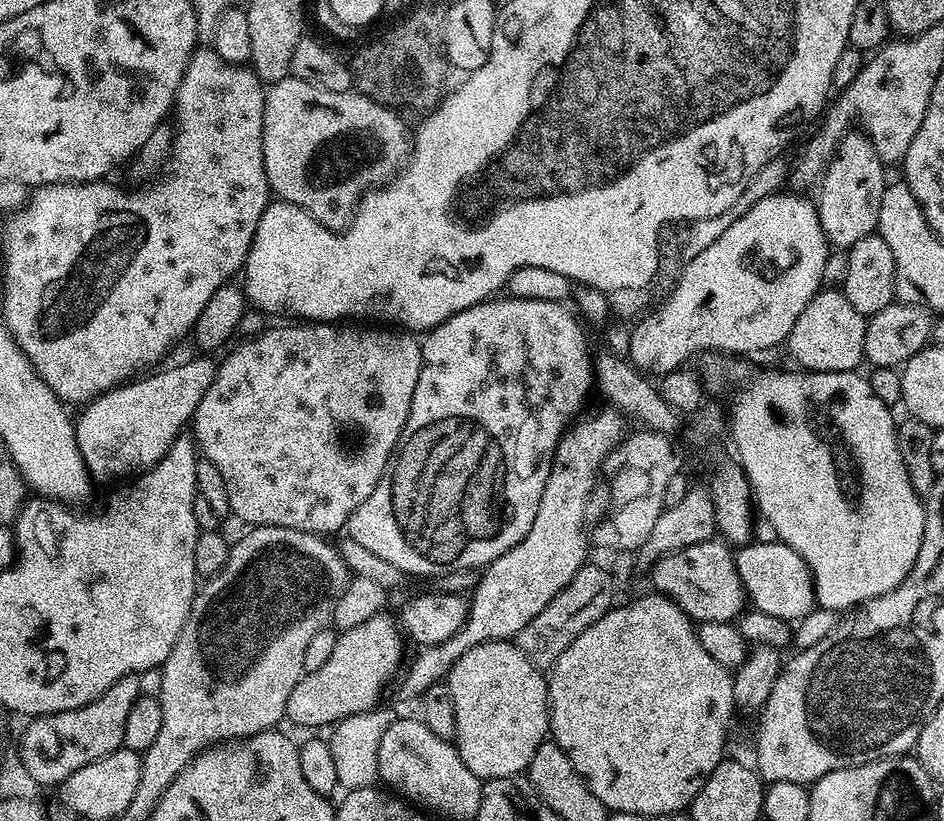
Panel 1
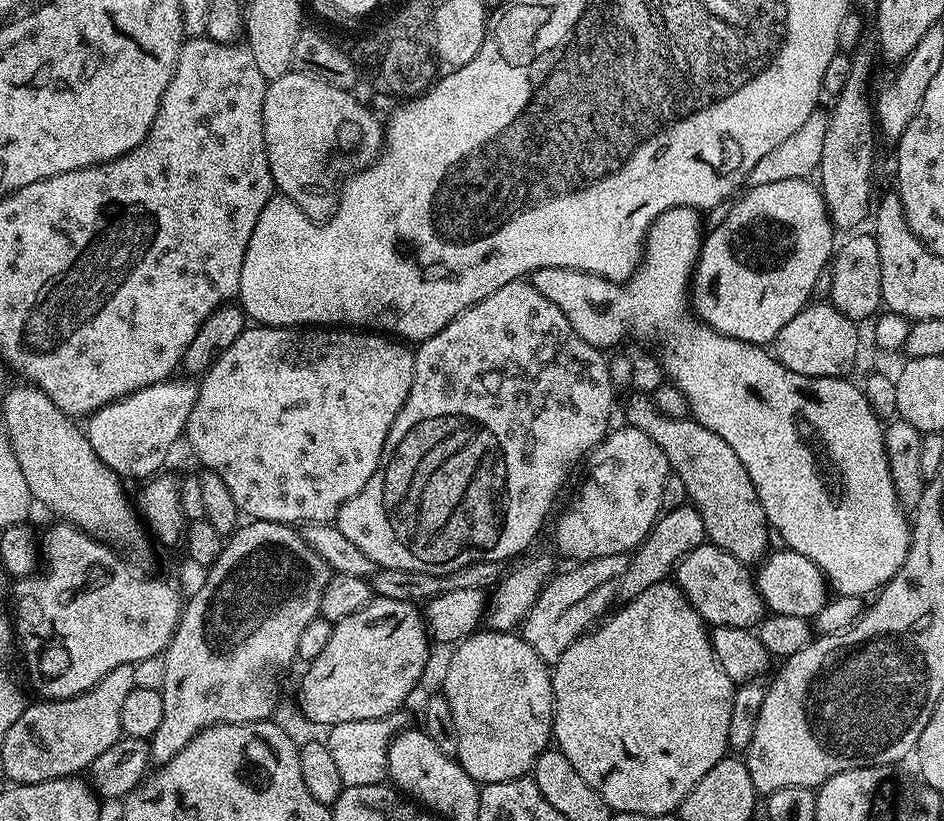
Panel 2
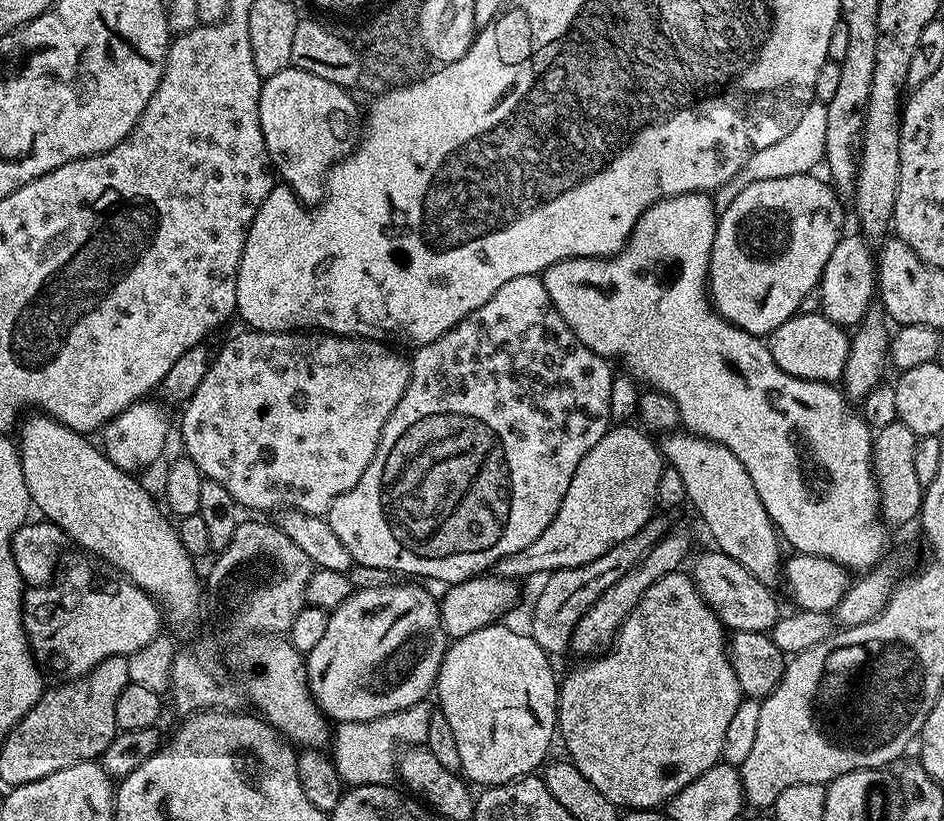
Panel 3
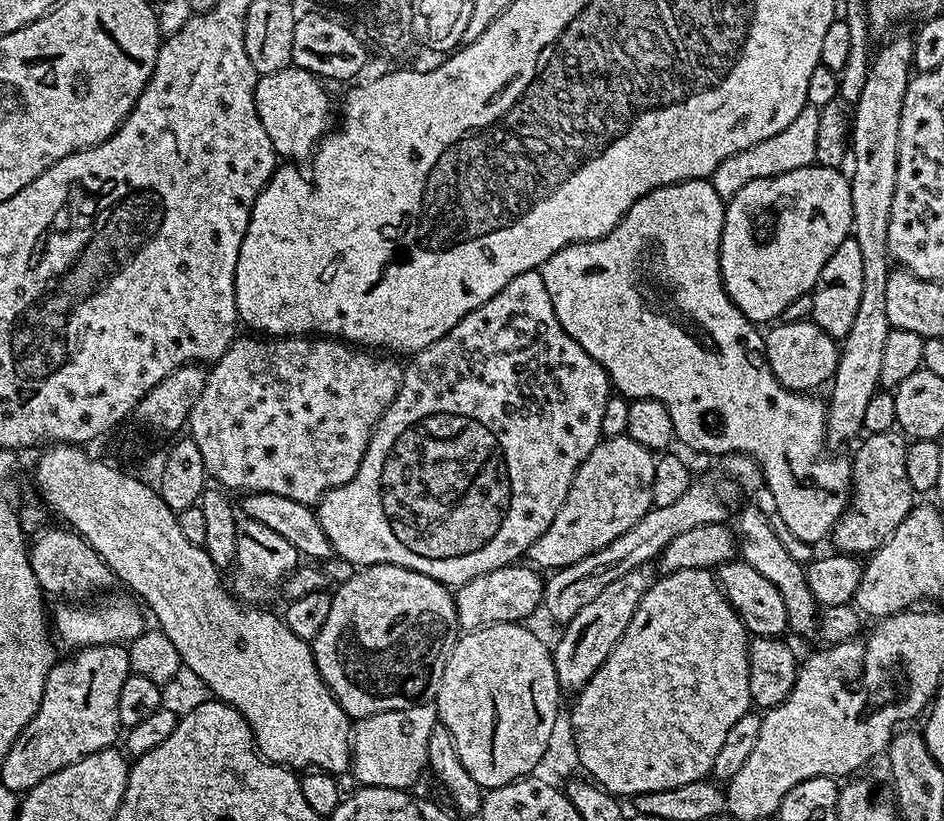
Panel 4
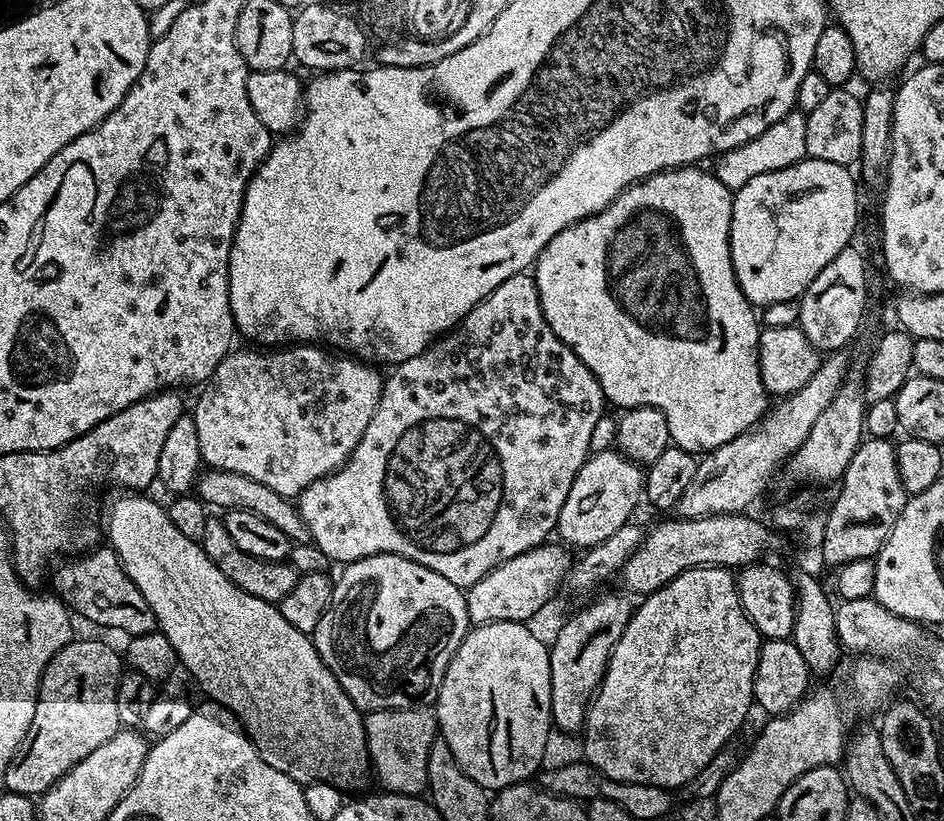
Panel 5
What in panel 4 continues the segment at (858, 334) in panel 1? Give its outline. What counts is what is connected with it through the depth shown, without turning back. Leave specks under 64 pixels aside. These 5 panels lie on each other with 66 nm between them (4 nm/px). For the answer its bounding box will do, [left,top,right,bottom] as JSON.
[764,319,840,393]

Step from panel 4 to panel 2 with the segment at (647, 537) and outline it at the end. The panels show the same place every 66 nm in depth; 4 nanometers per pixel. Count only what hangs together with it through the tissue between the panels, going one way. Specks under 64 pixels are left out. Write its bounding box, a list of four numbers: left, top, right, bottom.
[522,555,627,665]

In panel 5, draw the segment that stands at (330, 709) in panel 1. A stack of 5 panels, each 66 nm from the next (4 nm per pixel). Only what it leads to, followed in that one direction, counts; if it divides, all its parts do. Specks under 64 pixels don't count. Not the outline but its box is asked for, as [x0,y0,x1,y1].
[311,554,470,714]

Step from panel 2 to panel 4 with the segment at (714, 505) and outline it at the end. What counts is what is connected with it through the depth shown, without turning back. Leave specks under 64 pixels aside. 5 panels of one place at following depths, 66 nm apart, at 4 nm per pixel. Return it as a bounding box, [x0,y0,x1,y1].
[734,508,818,636]

